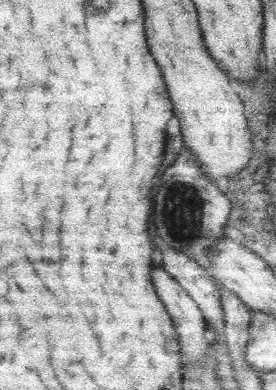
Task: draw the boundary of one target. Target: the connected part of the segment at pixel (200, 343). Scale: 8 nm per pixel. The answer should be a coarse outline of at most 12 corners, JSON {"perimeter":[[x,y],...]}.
{"perimeter":[[160,267],[152,287],[176,329],[182,361],[207,348],[206,323],[185,289]]}

